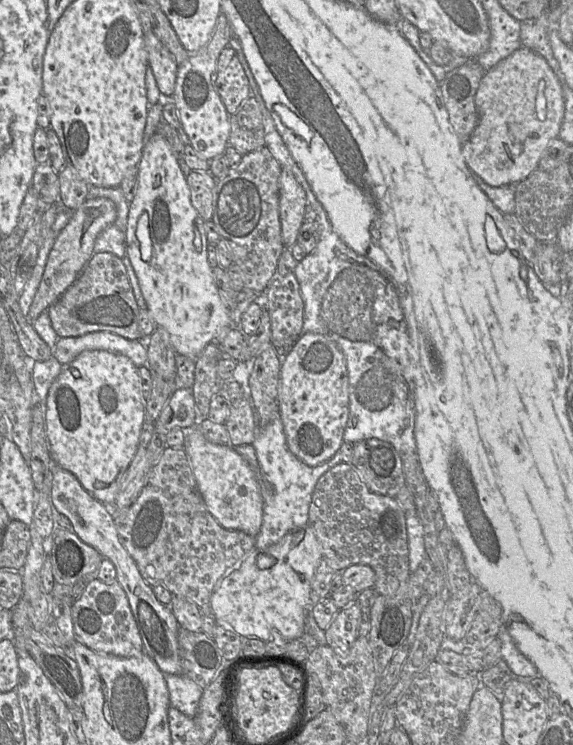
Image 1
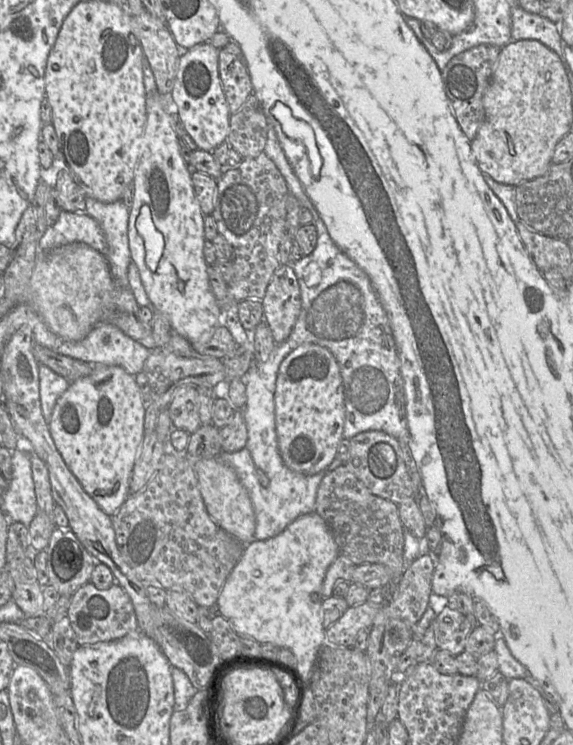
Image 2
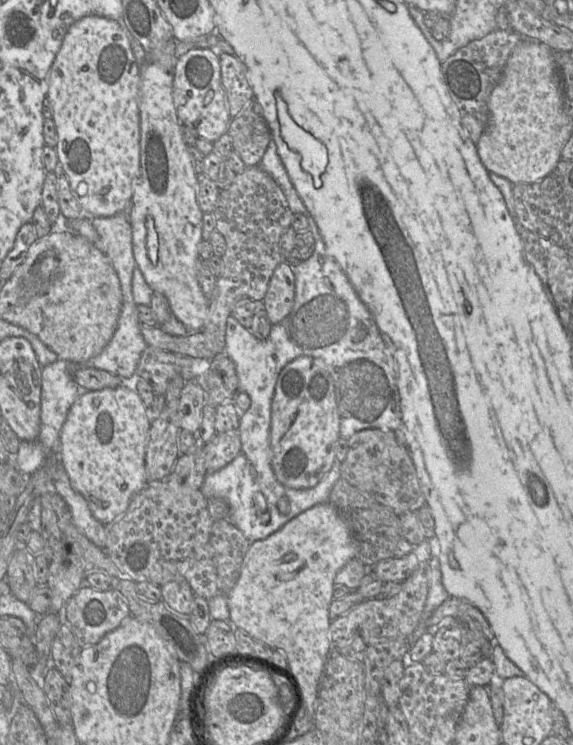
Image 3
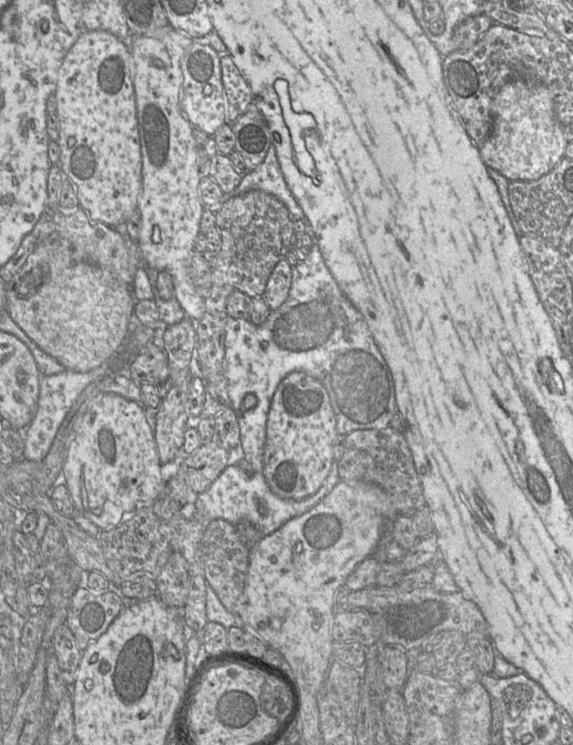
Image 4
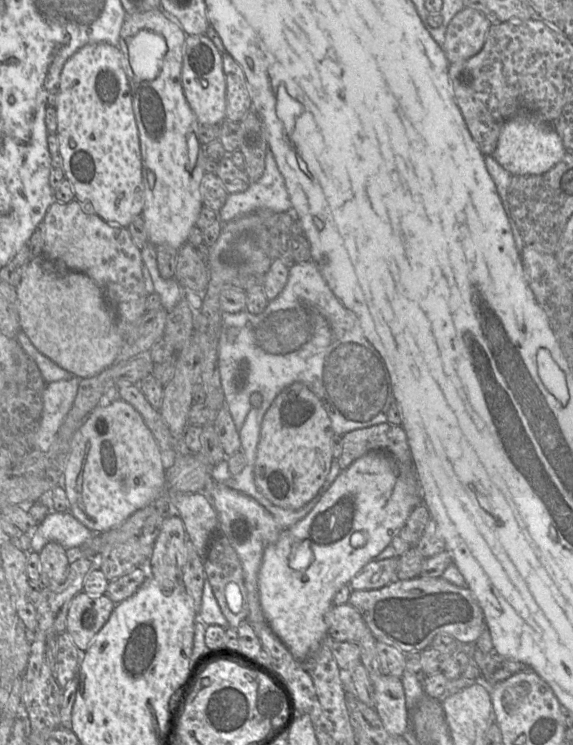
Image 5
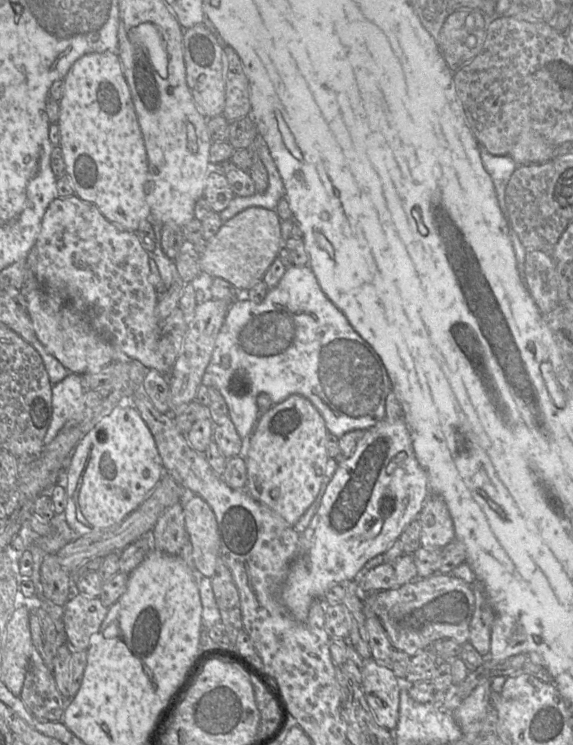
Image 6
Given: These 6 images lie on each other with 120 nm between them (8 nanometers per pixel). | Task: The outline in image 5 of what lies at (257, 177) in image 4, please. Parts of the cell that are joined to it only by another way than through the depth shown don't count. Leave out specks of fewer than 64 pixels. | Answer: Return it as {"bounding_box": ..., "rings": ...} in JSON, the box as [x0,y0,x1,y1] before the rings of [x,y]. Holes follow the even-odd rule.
{"bounding_box":[218,149,292,223],"rings":[[[268,149],[262,177],[256,182],[251,182],[247,190],[228,194],[224,206],[218,211],[218,219],[226,223],[258,210],[284,213],[292,212],[291,209],[292,203],[284,178],[278,170],[272,152]]]}

